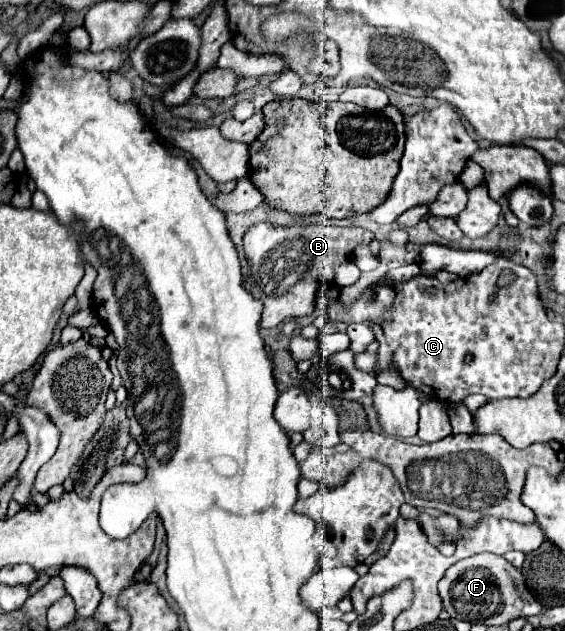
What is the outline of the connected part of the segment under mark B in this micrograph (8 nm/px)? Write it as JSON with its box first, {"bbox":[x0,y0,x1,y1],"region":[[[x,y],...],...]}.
{"bbox":[244,222,372,328],"region":[[[270,222],[254,224],[244,234],[244,252],[250,264],[246,290],[262,300],[262,328],[278,328],[292,318],[306,318],[314,312],[316,300],[324,288],[334,284],[334,266],[348,262],[360,242],[370,242],[372,232],[358,226],[274,226]]]}

